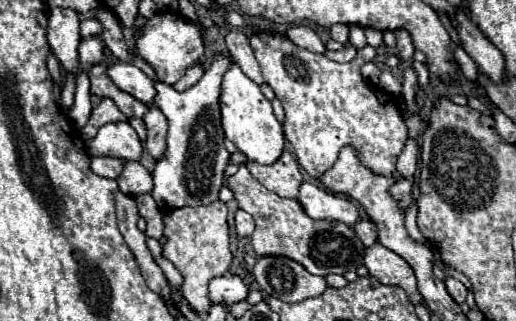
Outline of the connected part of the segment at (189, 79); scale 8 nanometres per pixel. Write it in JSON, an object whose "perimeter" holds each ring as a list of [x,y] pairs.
{"perimeter":[[[196,63],[196,65],[192,65],[192,67],[186,71],[186,75],[174,85],[174,89],[176,89],[176,91],[186,91],[186,89],[190,89],[202,75],[204,75],[204,65],[202,65],[202,63]]]}

